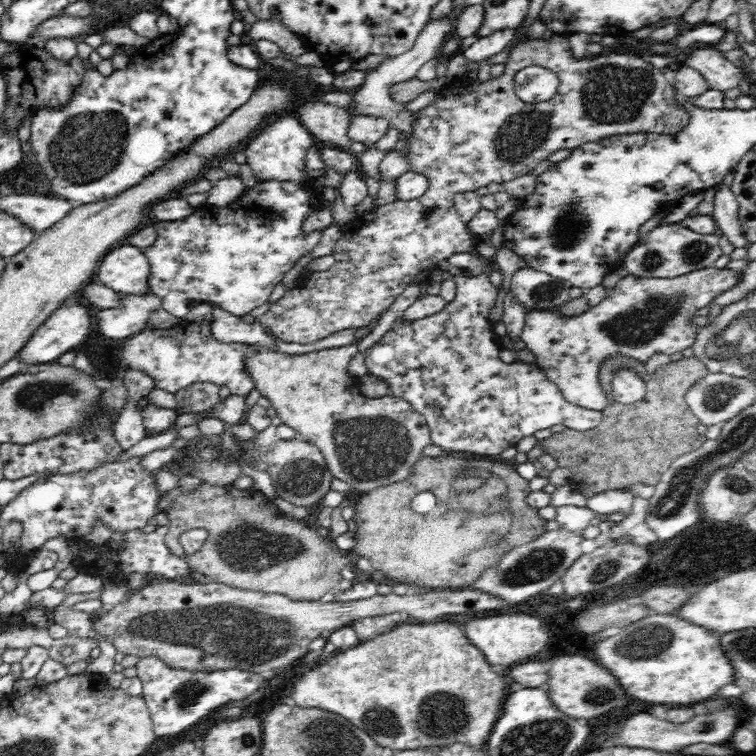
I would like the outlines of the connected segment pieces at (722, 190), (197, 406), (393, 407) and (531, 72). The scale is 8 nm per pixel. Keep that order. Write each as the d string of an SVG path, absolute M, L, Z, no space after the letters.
M721 181L714 191L711 202L714 204L713 218L728 240L737 248L743 247L747 240L743 237L741 226L738 224L739 204L731 186Z
M197 382L176 393L179 412L208 411L222 402L222 386L211 382Z
M368 327L360 328L354 342L341 348L300 355L262 349L250 351L244 358L244 369L250 375L260 397L270 401L272 414L296 429L297 438L314 443L322 451L334 478L344 480L352 488L362 492L407 479L412 466L422 457L423 448L431 444L426 419L419 412L412 411L406 401L390 395L381 399L368 399L360 393L360 388L356 385L358 381L346 374L346 364L358 353L358 344L369 333Z
M529 64L515 74L515 95L526 103L546 102L558 94L560 77L552 69Z

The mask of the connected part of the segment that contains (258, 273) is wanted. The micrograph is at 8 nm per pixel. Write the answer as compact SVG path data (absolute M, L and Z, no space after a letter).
M311 177L307 183L257 179L255 186L246 188L239 197L222 208L205 202L181 219L154 221L156 240L148 248L141 249L149 262L147 292L161 300L163 310L181 319L193 302L210 304L238 317L262 306L274 288L286 278L286 274L300 262L300 258L312 254L322 240L325 228L317 229L307 237L300 231L300 226L314 212L322 209L324 196L321 194L322 184L318 184L319 177Z

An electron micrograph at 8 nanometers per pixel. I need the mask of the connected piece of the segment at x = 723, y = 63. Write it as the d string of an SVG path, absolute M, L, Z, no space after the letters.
M702 44L696 45L681 64L699 72L710 90L723 92L736 87L741 79L751 79L745 69L739 71L735 64L729 63L722 52Z

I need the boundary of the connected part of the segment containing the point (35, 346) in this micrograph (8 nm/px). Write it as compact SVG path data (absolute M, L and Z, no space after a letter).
M76 304L72 307L60 307L56 309L36 330L32 333L32 338L24 344L24 348L18 351L15 358L20 363L23 371L30 365L52 364L66 352L80 346L90 328L93 316L88 313L86 307Z

